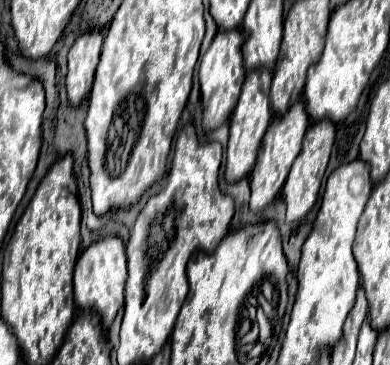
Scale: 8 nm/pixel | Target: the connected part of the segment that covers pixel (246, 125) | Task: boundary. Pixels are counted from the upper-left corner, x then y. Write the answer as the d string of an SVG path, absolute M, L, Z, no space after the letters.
M258 68L246 76L238 106L230 118L230 140L228 140L228 156L226 156L226 172L224 172L228 184L250 176L256 164L262 136L272 120L272 110L270 110L270 100L268 100L270 82L272 82L272 72L268 68Z

